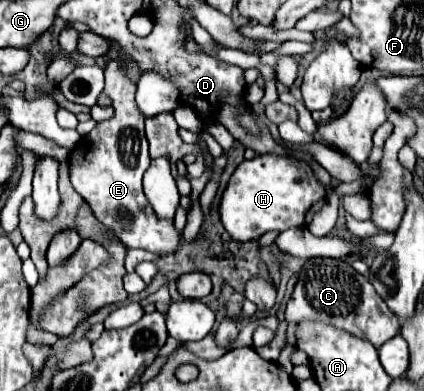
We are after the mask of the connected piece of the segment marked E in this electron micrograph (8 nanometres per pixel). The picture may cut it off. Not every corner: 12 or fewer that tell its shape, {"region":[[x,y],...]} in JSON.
{"region":[[105,68],[115,114],[71,150],[73,188],[127,248],[169,254],[141,180],[151,164],[135,82]]}

